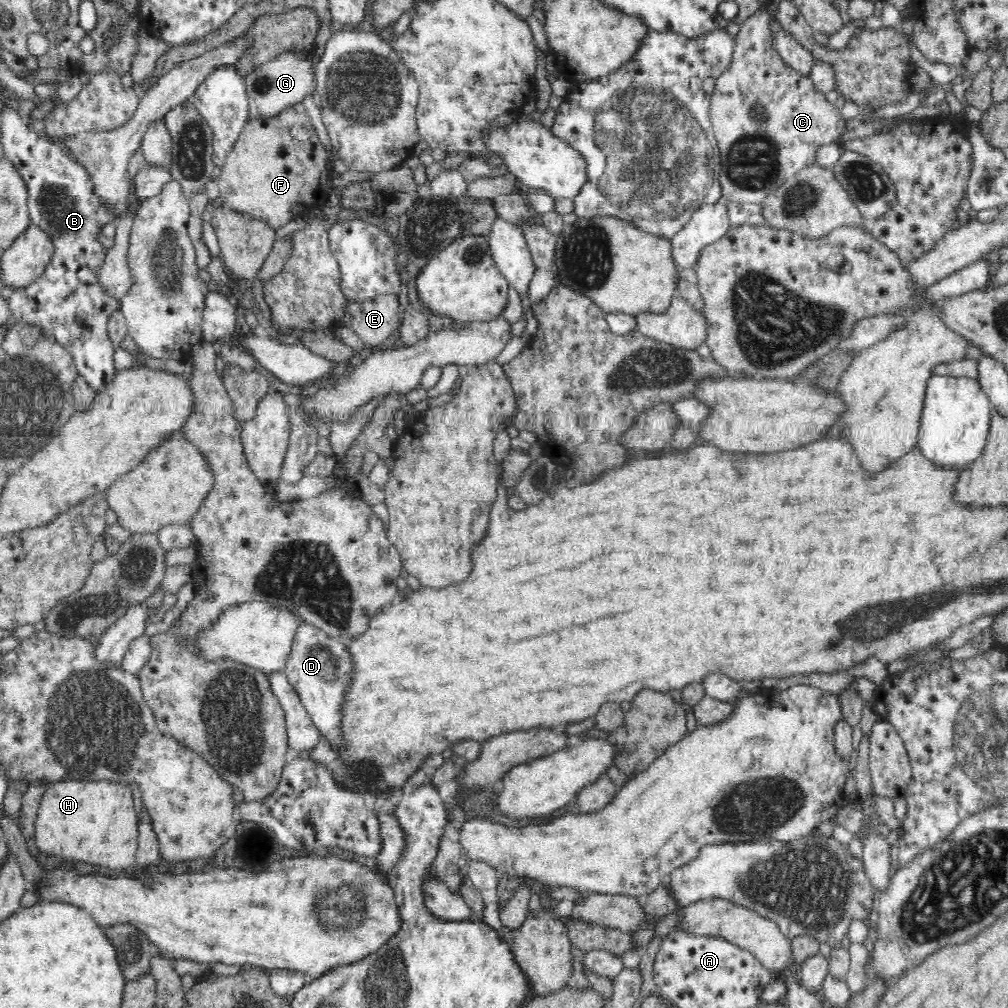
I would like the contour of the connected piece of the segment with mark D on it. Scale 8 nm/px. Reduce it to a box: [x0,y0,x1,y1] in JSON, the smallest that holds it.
[282,622,356,754]

